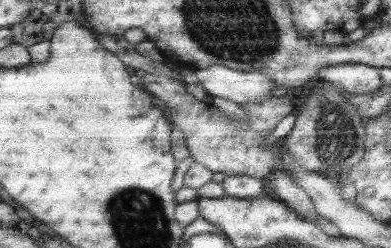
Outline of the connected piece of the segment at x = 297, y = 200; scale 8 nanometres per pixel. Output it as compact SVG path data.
M276 168L270 178L266 180L266 188L268 188L268 196L276 198L278 202L286 204L290 210L294 210L302 220L312 222L312 218L316 218L318 214L314 212L314 204L308 198L308 194L296 186L284 172L280 172L280 168Z

